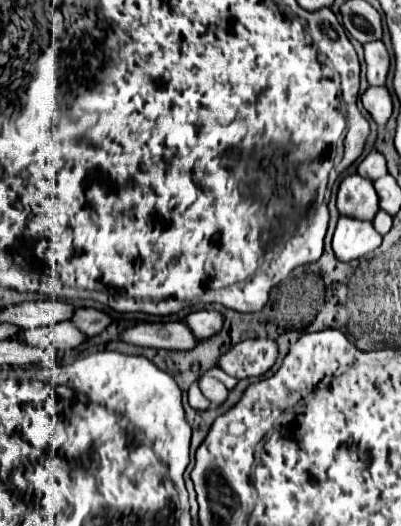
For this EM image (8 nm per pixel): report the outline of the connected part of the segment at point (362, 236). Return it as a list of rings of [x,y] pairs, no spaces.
[[[340,217],[332,247],[340,261],[354,261],[360,259],[374,249],[378,249],[382,243],[382,235],[372,227],[370,221],[354,219],[354,217]]]

